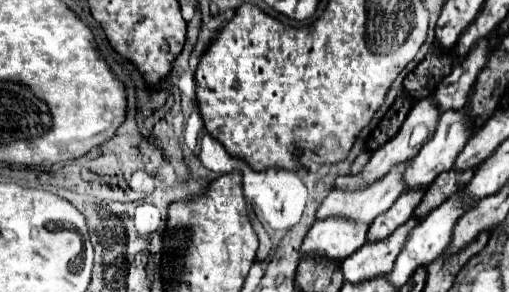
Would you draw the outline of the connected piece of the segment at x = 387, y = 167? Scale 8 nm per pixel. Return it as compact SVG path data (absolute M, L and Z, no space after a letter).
M424 98L420 100L412 112L408 114L408 118L404 120L400 132L386 144L386 146L380 146L372 158L368 160L368 164L364 166L364 170L356 176L338 176L336 182L334 182L334 188L336 190L346 190L346 192L356 192L356 190L362 190L374 182L378 182L380 178L384 178L392 168L404 164L406 160L412 160L414 154L418 154L418 150L424 146L426 140L430 140L430 134L434 134L436 130L436 122L438 122L438 116L440 116L440 110L434 110L434 102L430 102L430 98Z

